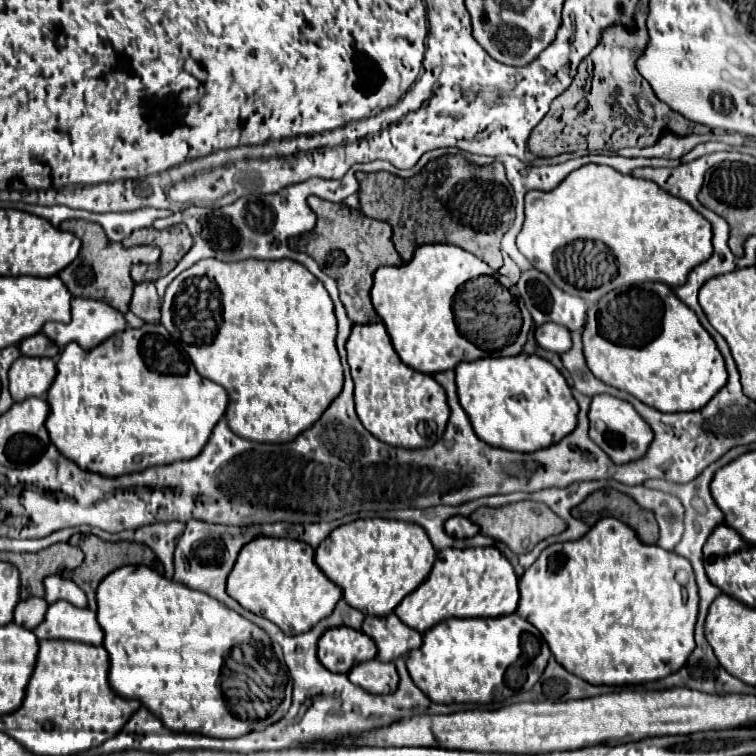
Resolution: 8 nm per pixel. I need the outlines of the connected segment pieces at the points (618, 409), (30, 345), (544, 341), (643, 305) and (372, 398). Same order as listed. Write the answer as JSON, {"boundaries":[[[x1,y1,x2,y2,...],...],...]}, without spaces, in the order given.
{"boundaries":[[[609,394,593,396,589,420,591,420,591,428,589,428,591,440,599,448,603,448,615,464,627,464,627,462,643,458,651,440,653,440,651,426,635,412,635,408,629,402,619,400,615,396,609,396]],[[35,334,29,336,27,340,19,342,19,350,23,356,49,356,55,358,59,354,59,348,45,336,45,334]],[[543,324,535,328,535,340,541,348,563,354,571,348,571,332,567,332,567,328,559,326,559,324]],[[661,282,619,288,589,308,583,332,589,370,605,384,625,390,661,412,703,408,727,382,715,340,675,292]],[[381,322,353,326,347,342,347,362,355,382,357,416,377,440,401,448,429,448,443,436,449,420,443,386,399,360]]]}

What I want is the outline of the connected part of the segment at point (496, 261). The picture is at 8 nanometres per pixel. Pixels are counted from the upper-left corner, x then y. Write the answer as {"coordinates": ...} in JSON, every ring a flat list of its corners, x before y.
{"coordinates":[[443,156,431,160,417,176,407,180,389,172,357,172,357,180,361,184,361,212,393,226,391,240,403,262,413,258,415,246,443,242,475,254,493,270,503,266,499,240,515,220,515,202,501,162,473,166,463,156]]}

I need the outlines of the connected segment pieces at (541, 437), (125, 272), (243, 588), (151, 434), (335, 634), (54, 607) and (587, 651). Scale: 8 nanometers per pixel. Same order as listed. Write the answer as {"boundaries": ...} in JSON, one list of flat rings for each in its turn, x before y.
{"boundaries":[[[519,354,511,358,483,358,463,362,455,372,461,406,467,412,475,434,491,446,535,452,557,444,577,426,579,406,567,380,551,362,539,356]],[[67,220,61,224,61,230,73,232,79,240,85,240,81,244,81,256,71,264,71,272,61,270,59,278,67,286,67,290,77,298,91,298,91,300,103,300,105,304,111,304,111,308,119,312,129,310,129,302,133,296,135,282,129,276,129,270,133,264,155,264,161,256,159,248,155,246,135,246,135,248,123,248,111,240,107,240,103,228,99,224,87,222,87,220]],[[255,538,241,548,239,558,227,578,227,594,245,610,271,620,285,634,291,636,311,630,319,620,329,616,343,592,319,570,319,566,315,564,315,550,309,544,291,538]],[[145,324,143,328,127,328,123,332,117,332,115,336,107,338,105,342,101,342,93,350,83,350,75,342,67,344,65,350,61,352,59,362,57,362,57,378,47,392,47,404,49,404,49,416,45,420,45,428,49,432,51,442,59,448,59,452,87,472,97,472,97,474,105,474,105,476,115,478,115,476,123,476,123,474,141,472,151,466,161,466,161,464,171,464,171,462,195,458,203,450,203,446,207,444,213,426,223,418,223,414,227,410,227,392,219,384,205,380,197,374,189,356,179,348,179,344,175,344,171,334,161,324]],[[347,626,329,628,319,638,319,660,331,672,347,674,355,664,375,656,377,652,373,640,367,634]],[[65,600,51,604,43,624,39,624,33,632,39,640,61,638,93,646,103,644,103,630,97,622,97,614,89,608,77,608]],[[615,518,599,520,583,538,579,538,575,542,559,542,559,544,551,544,549,548,545,548,541,552,541,556,535,560,535,564,531,568,527,568,525,574,521,576,519,590,521,590,521,600,519,600,517,614,523,616,525,620,531,620,531,624,547,640,551,652,555,654,555,658,559,658,559,664,563,664,563,668,567,668,569,672,575,672,577,676,583,676,583,680,597,684,597,686,599,684,619,686,625,682,639,684,639,682,661,680,661,678,677,672,695,648,693,632,695,632,695,622,697,622,697,614,699,614,699,594,697,594,697,584,695,584,695,574,693,574,691,564,675,552,667,552,655,544,643,544,637,538,637,534,631,528,627,528,627,524,623,524]]]}

